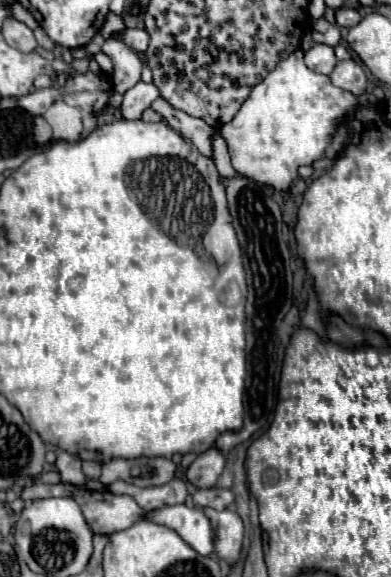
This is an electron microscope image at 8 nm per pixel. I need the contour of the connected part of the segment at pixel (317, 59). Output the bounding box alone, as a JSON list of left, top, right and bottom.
[305,44,337,74]

